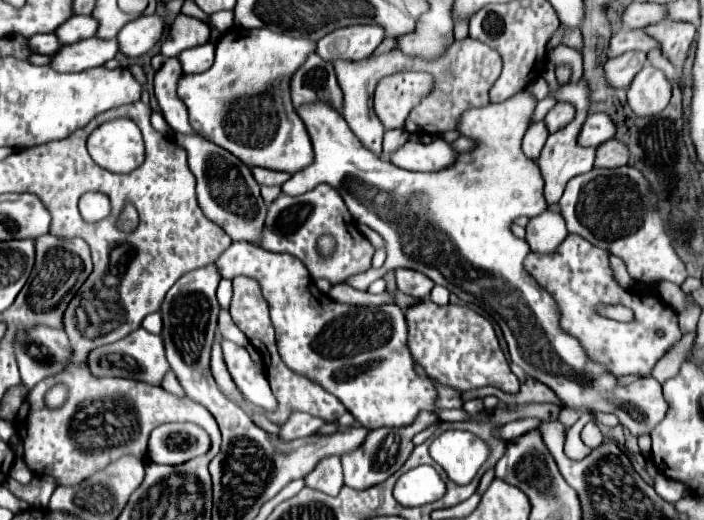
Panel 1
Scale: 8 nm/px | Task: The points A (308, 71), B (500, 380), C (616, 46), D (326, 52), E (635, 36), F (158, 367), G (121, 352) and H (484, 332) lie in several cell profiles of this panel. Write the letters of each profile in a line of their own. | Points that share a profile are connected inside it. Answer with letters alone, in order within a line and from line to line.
A
B H
C E
D
F G

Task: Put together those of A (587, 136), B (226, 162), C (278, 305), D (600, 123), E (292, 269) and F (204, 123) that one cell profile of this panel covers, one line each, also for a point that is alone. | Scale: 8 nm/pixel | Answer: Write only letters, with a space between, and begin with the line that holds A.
A D
B
C E
F

